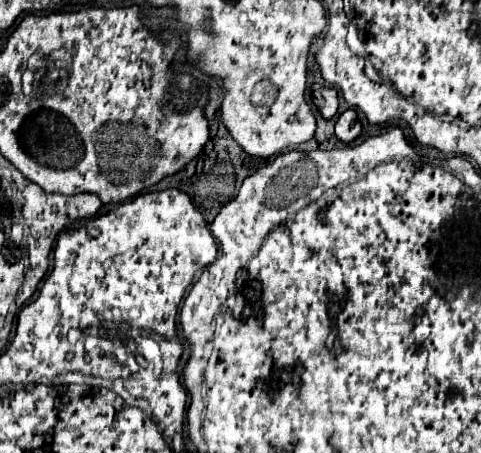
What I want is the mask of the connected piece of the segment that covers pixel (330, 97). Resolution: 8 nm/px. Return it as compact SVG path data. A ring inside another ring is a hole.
M314 84L312 86L312 96L314 96L314 104L318 106L318 110L324 118L334 118L336 116L336 112L338 112L338 92L334 88Z

